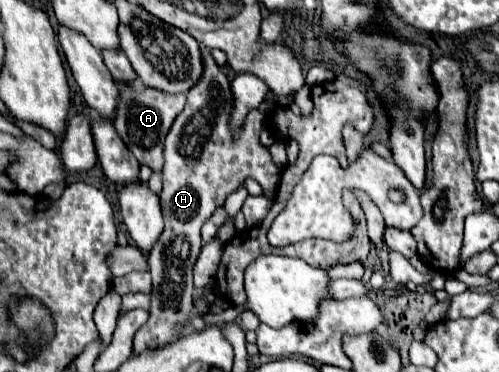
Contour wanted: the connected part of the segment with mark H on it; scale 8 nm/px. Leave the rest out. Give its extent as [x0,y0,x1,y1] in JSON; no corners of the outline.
[134,46,280,354]

